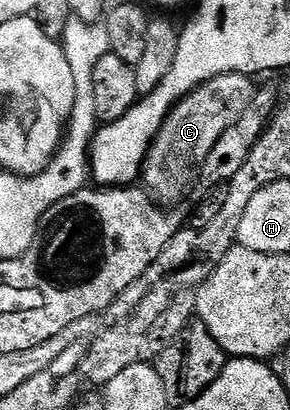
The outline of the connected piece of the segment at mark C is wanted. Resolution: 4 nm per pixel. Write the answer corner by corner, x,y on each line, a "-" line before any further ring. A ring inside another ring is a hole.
216,75
213,79
208,79
205,83
201,83
189,95
184,95
169,110
169,116
163,121
159,133
154,137
153,143
145,155
145,162
140,173
144,190
158,204
177,205
177,202
184,197
185,190
193,183
193,179
189,174
192,171
194,174
194,172
205,164
207,153
211,153
211,149
215,149
215,141
219,141
219,137
223,137
223,132
230,125
235,125
235,121
239,121
243,109
247,109
247,105
251,105
251,97
254,90
254,80
248,75

